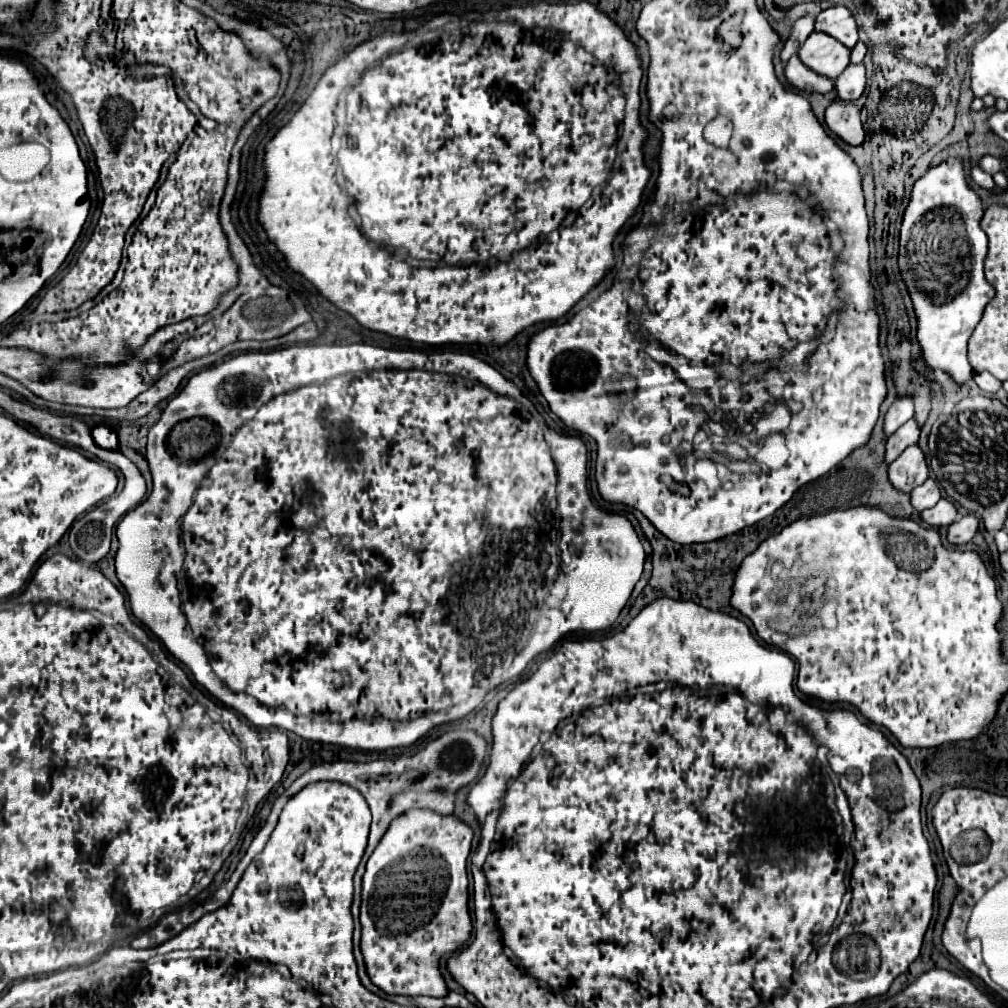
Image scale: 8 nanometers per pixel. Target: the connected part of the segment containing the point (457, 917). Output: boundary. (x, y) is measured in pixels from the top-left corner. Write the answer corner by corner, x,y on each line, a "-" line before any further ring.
413,809
405,817
397,817
385,833
377,849
367,861
363,875
361,903
361,951
367,965
367,975
381,991
389,995
429,995
443,997
445,981
439,973
437,959
443,953
455,951
471,933
471,917
467,907
467,871
465,863
471,851
473,831
453,815
437,815
429,809

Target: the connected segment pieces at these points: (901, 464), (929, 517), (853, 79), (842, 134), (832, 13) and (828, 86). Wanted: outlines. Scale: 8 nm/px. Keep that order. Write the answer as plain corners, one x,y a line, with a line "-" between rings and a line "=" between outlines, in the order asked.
913,445
905,449
891,465
889,465
889,481
901,493
911,493
913,487
921,485
927,479
927,463
923,451
=
941,499
935,507
921,511
921,519
931,527
947,527
955,521
955,513
957,513
955,505
947,499
=
847,65
847,69
835,79
835,93
841,101
857,101
865,89
865,67
=
831,103
825,109
827,129
849,145
861,145
865,139
859,109
853,103
=
829,7
825,11
821,11
815,19
815,31
823,31
831,37
835,37
837,41
841,41
845,47
853,47
857,43
857,23
851,17
847,7
=
793,55
787,65
785,65
785,79
789,85
793,85
799,91
807,91
807,93
829,93
833,91
833,81
829,81
827,77
821,77
817,73
813,73
811,69
807,69
797,55

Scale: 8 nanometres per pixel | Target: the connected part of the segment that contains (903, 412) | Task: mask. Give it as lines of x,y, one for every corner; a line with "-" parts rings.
903,397
903,399
897,399
889,411
885,413
885,419
883,419
883,431
885,435
893,435
903,423
907,423
909,419
913,417
913,401
909,397

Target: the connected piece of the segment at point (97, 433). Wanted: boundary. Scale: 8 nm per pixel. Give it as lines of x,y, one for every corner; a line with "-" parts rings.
95,425
91,429
91,435
95,439
95,443
103,449
117,449
117,433
107,427
107,425

